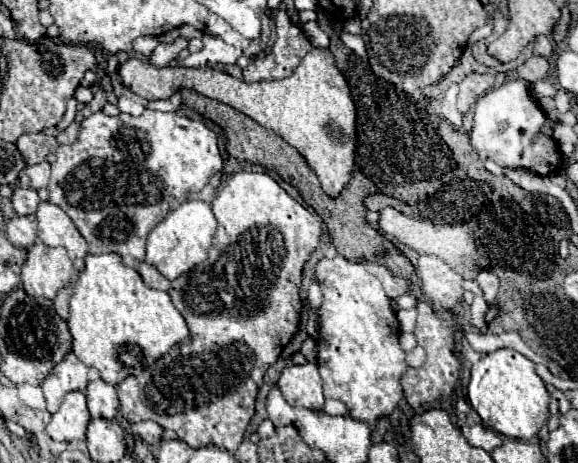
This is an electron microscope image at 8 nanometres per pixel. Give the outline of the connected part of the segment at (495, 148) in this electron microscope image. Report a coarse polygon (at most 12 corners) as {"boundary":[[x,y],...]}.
{"boundary":[[520,78],[488,90],[470,142],[502,168],[560,168]]}

